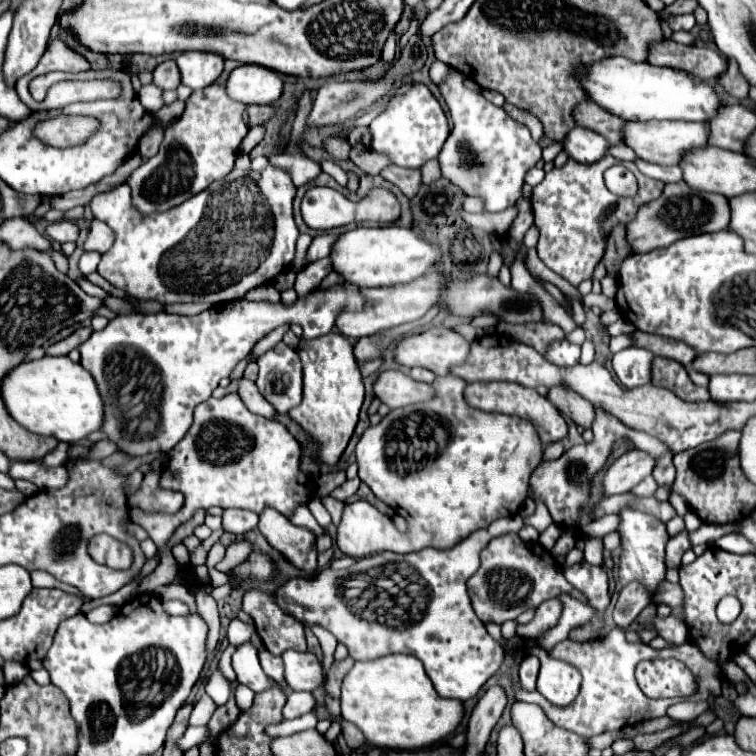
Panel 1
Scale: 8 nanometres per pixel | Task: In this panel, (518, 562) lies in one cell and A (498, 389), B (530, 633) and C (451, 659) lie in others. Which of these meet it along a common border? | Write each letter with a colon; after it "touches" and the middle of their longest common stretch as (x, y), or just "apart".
A: apart
B: touches (546, 599)
C: touches (478, 570)

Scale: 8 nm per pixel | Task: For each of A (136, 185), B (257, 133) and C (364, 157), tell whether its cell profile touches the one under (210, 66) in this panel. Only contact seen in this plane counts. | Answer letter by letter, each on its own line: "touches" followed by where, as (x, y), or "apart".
A: touches (204, 87)
B: apart
C: apart

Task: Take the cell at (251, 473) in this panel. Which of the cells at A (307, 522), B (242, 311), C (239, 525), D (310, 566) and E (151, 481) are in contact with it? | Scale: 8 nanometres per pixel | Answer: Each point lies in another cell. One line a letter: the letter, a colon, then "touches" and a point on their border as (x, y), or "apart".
A: touches (296, 510)
B: touches (191, 423)
C: touches (241, 509)
D: touches (276, 511)
E: touches (166, 489)

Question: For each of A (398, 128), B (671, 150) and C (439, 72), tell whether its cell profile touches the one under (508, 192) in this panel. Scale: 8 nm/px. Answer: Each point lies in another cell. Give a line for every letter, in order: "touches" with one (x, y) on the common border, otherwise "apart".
A: touches (446, 138)
B: apart
C: touches (446, 78)

